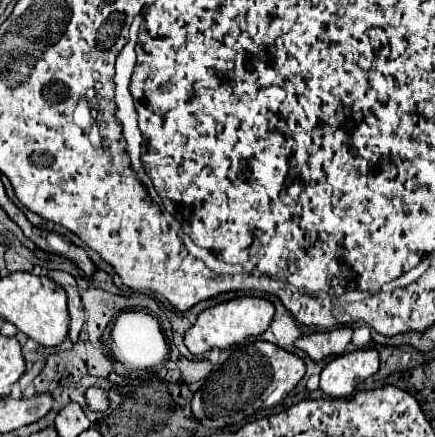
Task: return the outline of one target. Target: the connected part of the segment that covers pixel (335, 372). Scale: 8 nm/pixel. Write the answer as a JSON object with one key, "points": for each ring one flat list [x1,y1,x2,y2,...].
{"points":[[356,349,334,357,320,373,320,389,324,395,340,399,350,397,360,381,374,375,380,367,376,349]]}

